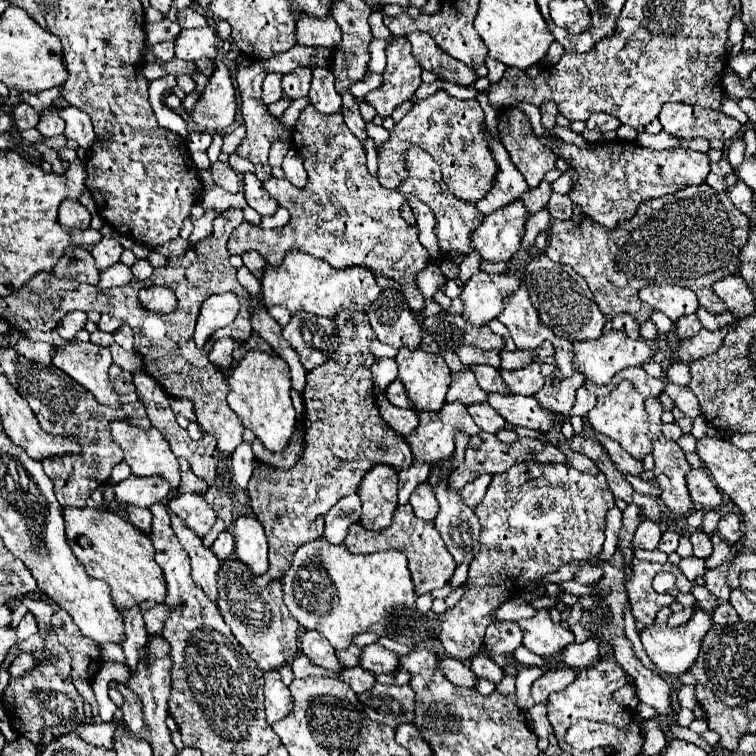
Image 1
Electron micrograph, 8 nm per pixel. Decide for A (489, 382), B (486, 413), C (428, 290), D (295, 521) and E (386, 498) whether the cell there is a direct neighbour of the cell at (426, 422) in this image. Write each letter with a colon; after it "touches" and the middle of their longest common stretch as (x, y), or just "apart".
A: apart
B: touches (472, 419)
C: apart
D: touches (409, 448)
E: apart

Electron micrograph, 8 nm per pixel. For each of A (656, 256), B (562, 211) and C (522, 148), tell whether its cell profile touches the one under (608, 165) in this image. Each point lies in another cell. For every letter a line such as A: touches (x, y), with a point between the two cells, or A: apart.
A: touches (638, 206)
B: touches (571, 199)
C: touches (553, 151)

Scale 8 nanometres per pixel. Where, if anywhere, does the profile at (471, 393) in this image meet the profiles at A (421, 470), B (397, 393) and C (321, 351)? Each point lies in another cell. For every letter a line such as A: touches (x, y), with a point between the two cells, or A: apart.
A: apart
B: apart
C: apart

